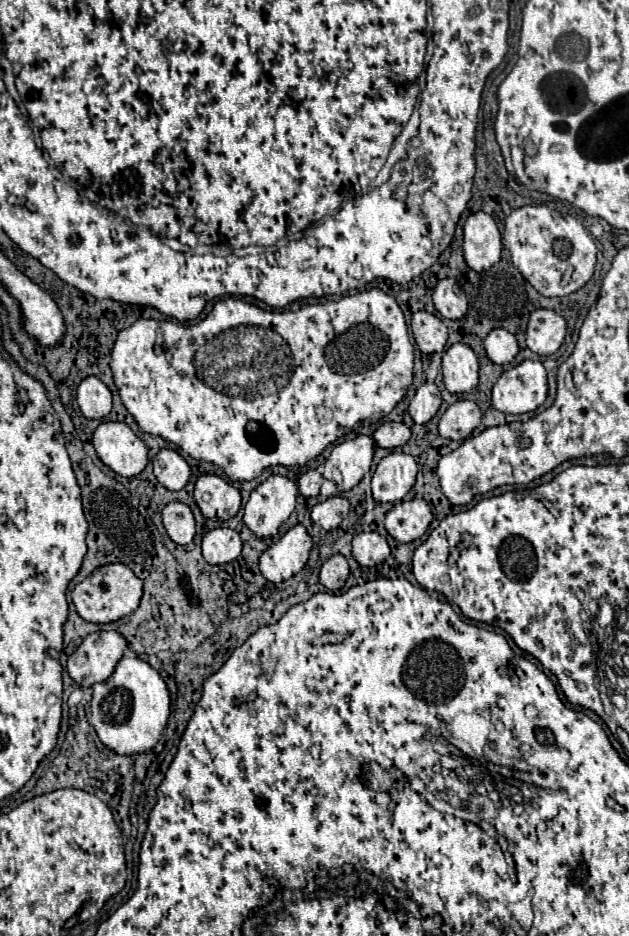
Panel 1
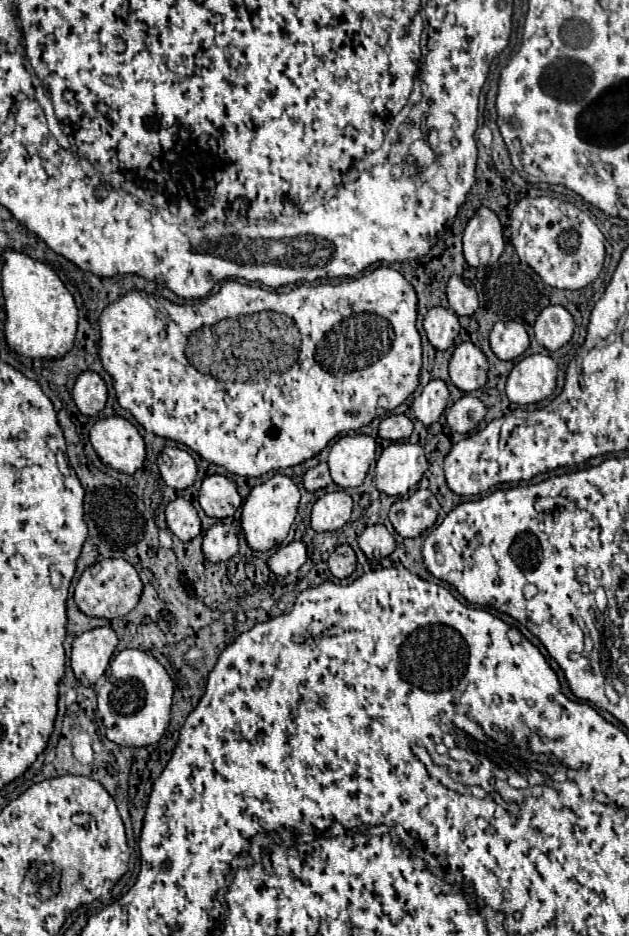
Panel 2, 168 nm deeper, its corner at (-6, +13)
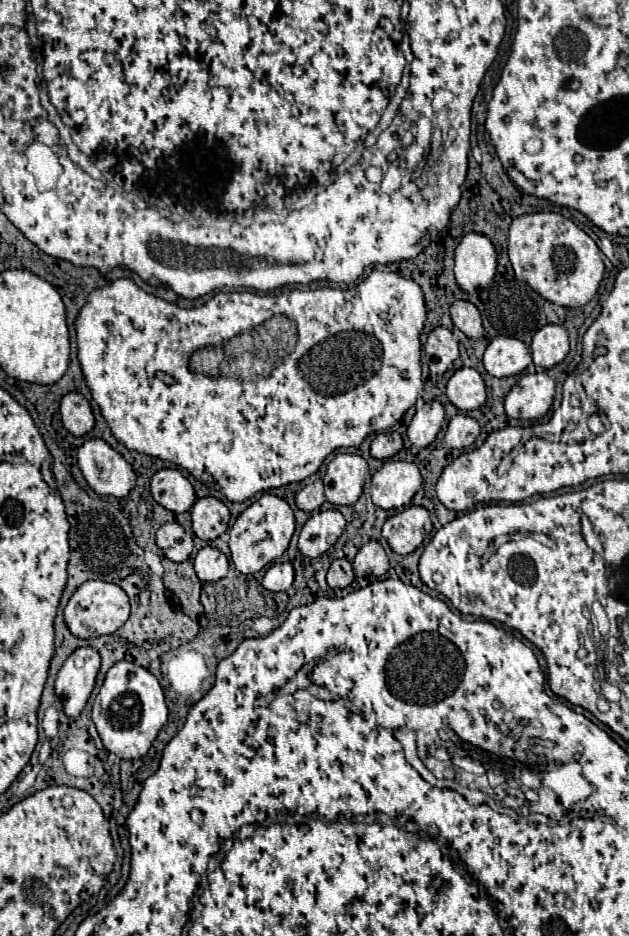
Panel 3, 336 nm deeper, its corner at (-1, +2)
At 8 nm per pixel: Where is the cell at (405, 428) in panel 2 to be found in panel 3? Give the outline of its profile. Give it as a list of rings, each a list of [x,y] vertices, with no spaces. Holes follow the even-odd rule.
[[[397,432],[377,434],[373,438],[373,442],[371,442],[371,456],[387,460],[387,458],[395,456],[401,448],[403,448],[403,440],[401,440],[401,436]]]

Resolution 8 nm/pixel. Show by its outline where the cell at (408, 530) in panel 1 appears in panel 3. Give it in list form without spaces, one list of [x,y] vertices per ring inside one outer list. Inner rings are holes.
[[[411,506],[383,524],[383,536],[397,554],[411,554],[431,534],[431,516],[421,506]]]

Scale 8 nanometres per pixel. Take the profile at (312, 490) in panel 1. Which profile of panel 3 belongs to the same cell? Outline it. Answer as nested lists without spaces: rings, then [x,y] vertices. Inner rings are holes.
[[[315,480],[311,484],[307,484],[295,498],[295,504],[299,510],[303,512],[313,512],[319,510],[319,506],[325,502],[325,494],[323,494],[323,482]]]

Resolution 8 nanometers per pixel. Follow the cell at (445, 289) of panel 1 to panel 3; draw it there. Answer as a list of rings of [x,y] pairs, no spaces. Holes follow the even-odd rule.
[[[459,300],[451,306],[451,318],[455,328],[459,328],[467,338],[483,338],[485,328],[481,322],[479,310],[465,300]]]

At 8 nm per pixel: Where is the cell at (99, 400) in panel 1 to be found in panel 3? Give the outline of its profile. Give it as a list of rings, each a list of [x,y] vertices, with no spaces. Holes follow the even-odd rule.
[[[69,392],[63,396],[59,412],[61,412],[61,424],[73,436],[85,436],[87,432],[91,432],[91,428],[95,424],[87,398],[83,398],[77,392]]]

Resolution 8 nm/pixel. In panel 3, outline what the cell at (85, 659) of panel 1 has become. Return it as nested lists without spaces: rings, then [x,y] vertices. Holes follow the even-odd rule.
[[[83,646],[77,648],[61,666],[55,678],[55,696],[61,700],[67,718],[77,718],[85,708],[99,672],[101,658],[97,650]]]

